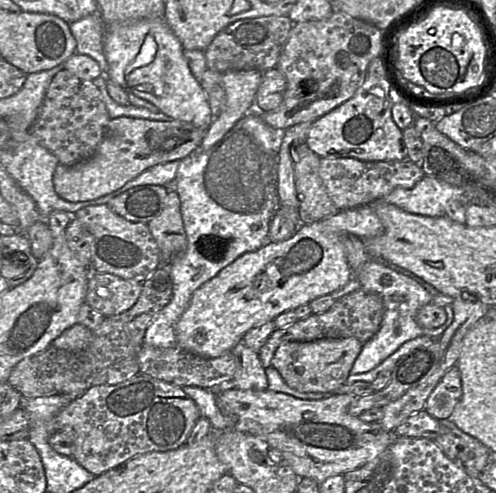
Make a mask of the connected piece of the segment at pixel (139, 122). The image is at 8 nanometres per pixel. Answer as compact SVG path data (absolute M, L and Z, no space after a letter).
M124 116L110 119L107 134L93 156L74 165L57 165L53 174L55 191L71 202L95 200L118 190L154 165L181 161L199 148L205 133L206 130L173 119L153 121Z

